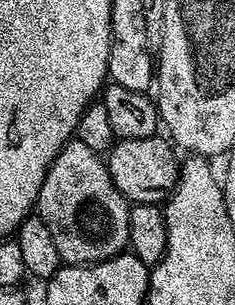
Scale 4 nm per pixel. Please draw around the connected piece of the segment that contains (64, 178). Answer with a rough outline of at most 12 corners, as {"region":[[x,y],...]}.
{"region":[[72,139],[36,202],[66,265],[129,246],[131,202]]}

